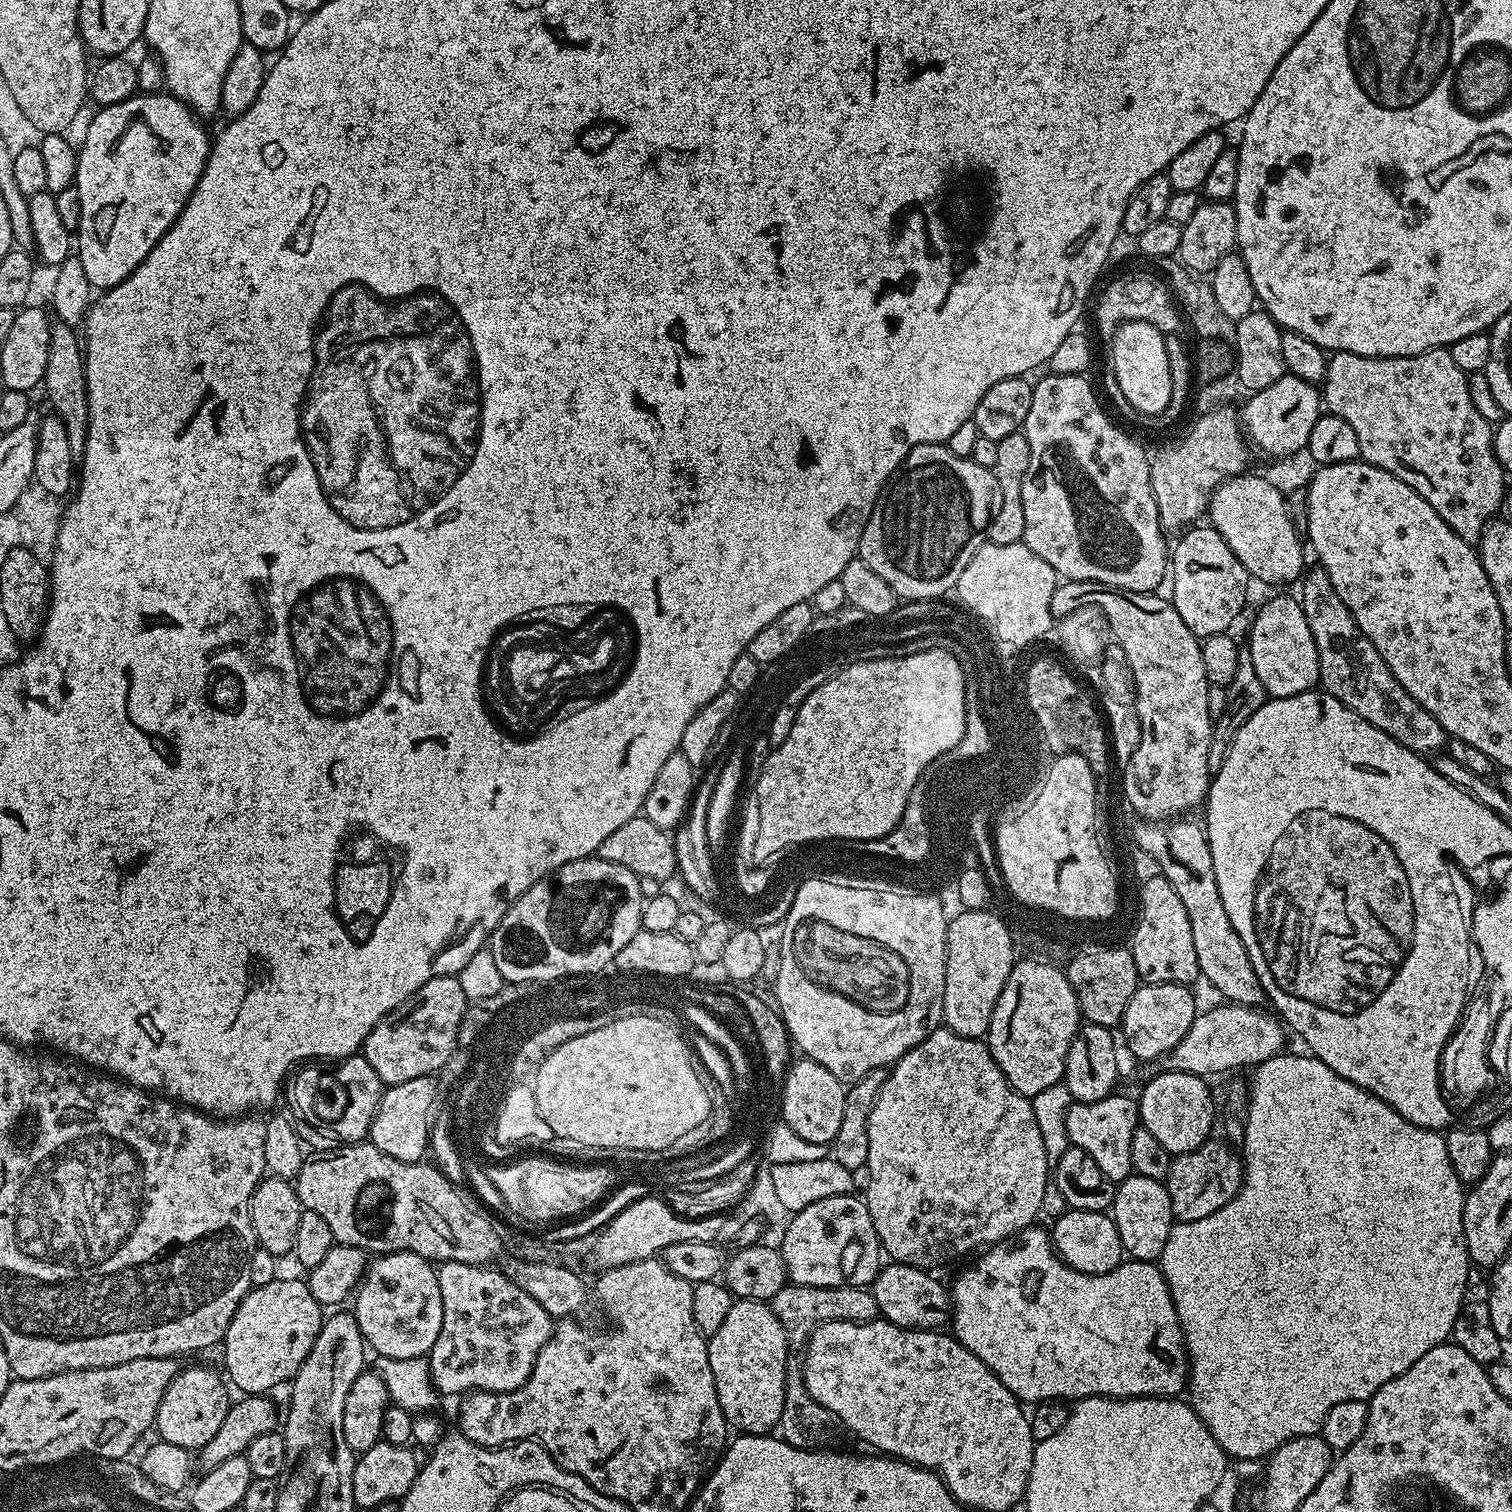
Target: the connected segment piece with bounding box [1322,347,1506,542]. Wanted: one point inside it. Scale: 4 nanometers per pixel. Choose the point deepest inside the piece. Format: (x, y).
(1412, 415)

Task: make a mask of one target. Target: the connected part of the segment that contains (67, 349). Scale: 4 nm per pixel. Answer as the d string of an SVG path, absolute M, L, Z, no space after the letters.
M59 320L55 321L52 326L49 359L46 362L46 374L42 386L53 406L51 408L53 413L62 418L63 425L66 426L71 460L74 464L78 464L85 456L89 424L89 402L85 386L83 349L77 331Z

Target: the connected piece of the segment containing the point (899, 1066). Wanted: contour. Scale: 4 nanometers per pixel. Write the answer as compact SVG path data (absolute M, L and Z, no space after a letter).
M943 1026L931 1032L926 1039L918 1042L918 1046L914 1046L901 1060L891 1065L886 1082L868 1115L867 1164L871 1171L871 1185L866 1192L866 1203L881 1249L887 1255L889 1252L892 1255L889 1257L897 1264L909 1264L925 1270L936 1270L939 1264L947 1260L956 1260L967 1252L975 1253L985 1246L1018 1234L1024 1228L1033 1227L1037 1223L1036 1215L1039 1217L1042 1212L1042 1198L1050 1187L1050 1161L1042 1142L1042 1133L1038 1130L1033 1101L1012 1089L983 1039L959 1036Z

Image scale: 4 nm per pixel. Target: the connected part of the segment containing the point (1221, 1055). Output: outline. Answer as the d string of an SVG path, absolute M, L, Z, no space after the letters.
M1220 1002L1217 1008L1208 1008L1205 1012L1204 1009L1197 1011L1190 1030L1186 1030L1186 1038L1182 1038L1182 1042L1178 1042L1174 1050L1159 1057L1159 1071L1185 1072L1213 1078L1219 1072L1232 1072L1235 1068L1248 1066L1250 1068L1281 1055L1285 1051L1285 1025L1271 1011L1260 1011L1264 1010L1231 1002Z

